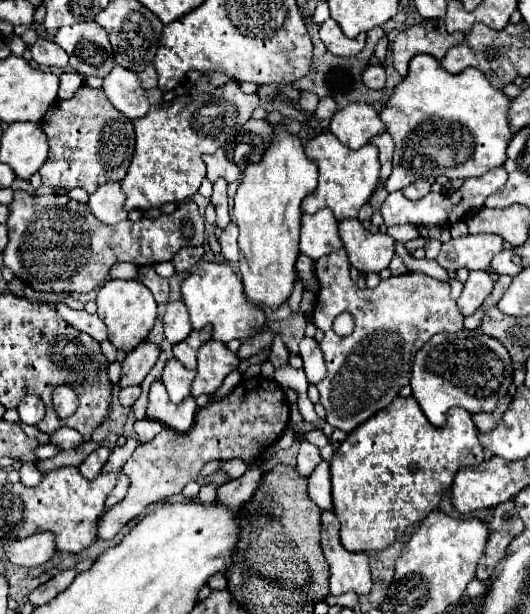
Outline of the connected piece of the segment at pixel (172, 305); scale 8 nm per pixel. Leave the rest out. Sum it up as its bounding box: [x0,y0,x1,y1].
[164,299,192,343]

